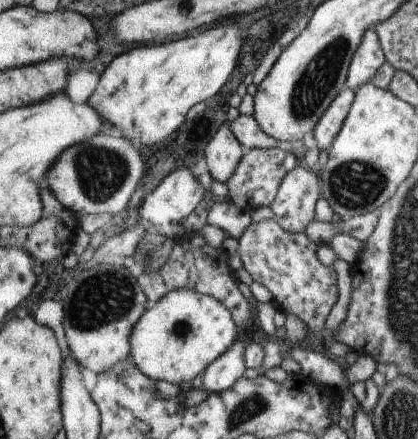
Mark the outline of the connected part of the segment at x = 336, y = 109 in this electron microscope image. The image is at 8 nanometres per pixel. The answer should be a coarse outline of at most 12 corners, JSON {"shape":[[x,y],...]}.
{"shape":[[346,87],[314,131],[318,150],[328,153],[354,103]]}

